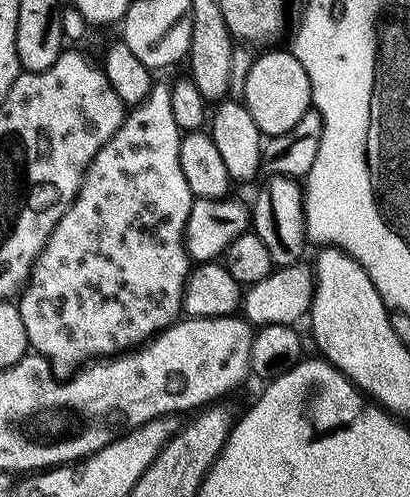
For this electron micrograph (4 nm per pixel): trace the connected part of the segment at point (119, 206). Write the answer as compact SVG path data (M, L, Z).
M155 83L152 84L151 93L146 100L134 106L124 116L118 131L99 148L95 158L86 167L79 194L75 196L75 201L67 208L65 215L59 220L57 227L51 233L47 246L39 254L34 265L31 266L29 284L24 288L17 301L19 314L25 323L27 344L38 356L47 358L48 362L51 363L68 361L71 365L76 364L75 366L80 363L90 362L92 359L107 359L112 355L134 350L144 344L152 335L166 329L168 325L174 325L176 321L180 320L183 313L183 290L193 269L193 261L184 244L184 229L190 217L193 194L189 183L185 183L185 171L181 171L181 159L179 158L180 140L181 130L177 119L173 115L171 85Z

